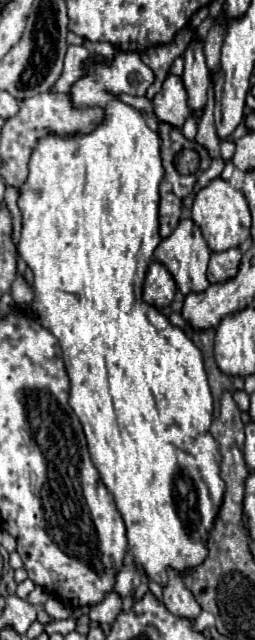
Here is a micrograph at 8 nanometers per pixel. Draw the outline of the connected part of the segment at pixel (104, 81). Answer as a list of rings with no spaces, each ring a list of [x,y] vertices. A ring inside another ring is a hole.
[[[118,52],[112,62],[106,62],[104,58],[98,58],[98,64],[90,66],[88,72],[72,86],[70,94],[76,106],[102,106],[106,110],[106,120],[102,126],[98,126],[92,134],[86,136],[72,136],[72,138],[60,138],[60,136],[46,136],[38,140],[36,150],[32,152],[30,164],[28,164],[28,180],[22,186],[22,194],[18,198],[18,206],[22,210],[22,236],[18,242],[18,252],[26,260],[26,264],[34,272],[34,304],[32,310],[38,318],[38,322],[48,328],[60,342],[66,372],[70,378],[70,406],[80,418],[80,424],[84,428],[90,458],[100,474],[102,484],[110,490],[114,496],[116,508],[124,518],[126,524],[126,538],[128,538],[128,554],[136,568],[140,568],[148,580],[160,584],[168,584],[168,568],[176,570],[182,578],[188,574],[188,570],[198,568],[206,556],[208,556],[208,536],[212,532],[212,524],[216,522],[216,512],[220,510],[222,498],[224,498],[224,480],[220,478],[220,452],[214,436],[210,434],[212,426],[212,394],[208,388],[208,378],[202,364],[202,352],[188,340],[188,336],[172,326],[166,316],[162,316],[154,306],[148,306],[142,300],[142,282],[146,276],[146,270],[152,262],[154,250],[160,244],[158,234],[158,186],[164,178],[164,168],[160,162],[160,136],[158,132],[152,132],[144,116],[134,110],[128,104],[122,104],[116,100],[118,94],[126,92],[132,96],[144,96],[148,86],[154,82],[152,70],[140,60],[136,52]]]

